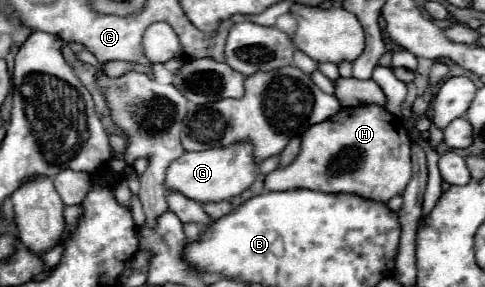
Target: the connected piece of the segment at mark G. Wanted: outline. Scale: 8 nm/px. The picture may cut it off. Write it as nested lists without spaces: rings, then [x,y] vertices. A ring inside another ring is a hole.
[[[246,142],[234,144],[230,148],[210,148],[206,152],[184,152],[166,168],[164,188],[170,192],[180,192],[186,198],[202,204],[224,202],[250,188],[256,178],[256,172],[258,166],[252,158],[252,146]]]

